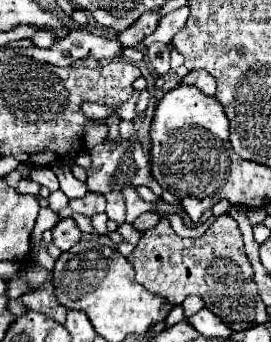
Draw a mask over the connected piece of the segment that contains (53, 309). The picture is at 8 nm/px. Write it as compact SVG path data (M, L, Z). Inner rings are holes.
M48 276L48 280L46 280L46 284L44 284L42 290L30 292L30 294L22 296L20 300L22 300L28 308L38 310L38 312L44 312L44 314L48 314L50 318L54 318L54 320L60 322L60 324L64 324L64 320L66 320L66 308L64 308L62 304L58 304L50 276Z

